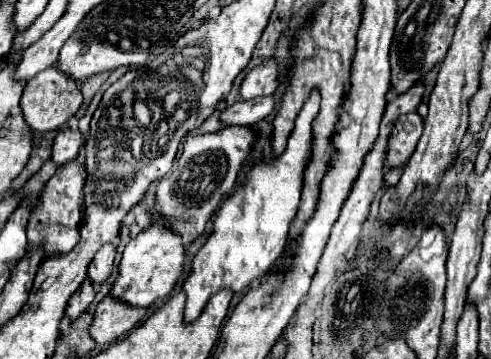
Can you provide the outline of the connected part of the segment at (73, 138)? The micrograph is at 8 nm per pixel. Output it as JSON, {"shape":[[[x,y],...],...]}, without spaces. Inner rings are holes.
{"shape":[[[62,130],[56,134],[54,138],[54,148],[52,148],[52,162],[56,166],[64,166],[68,162],[72,162],[82,146],[82,136],[80,132],[72,132],[72,130]]]}

